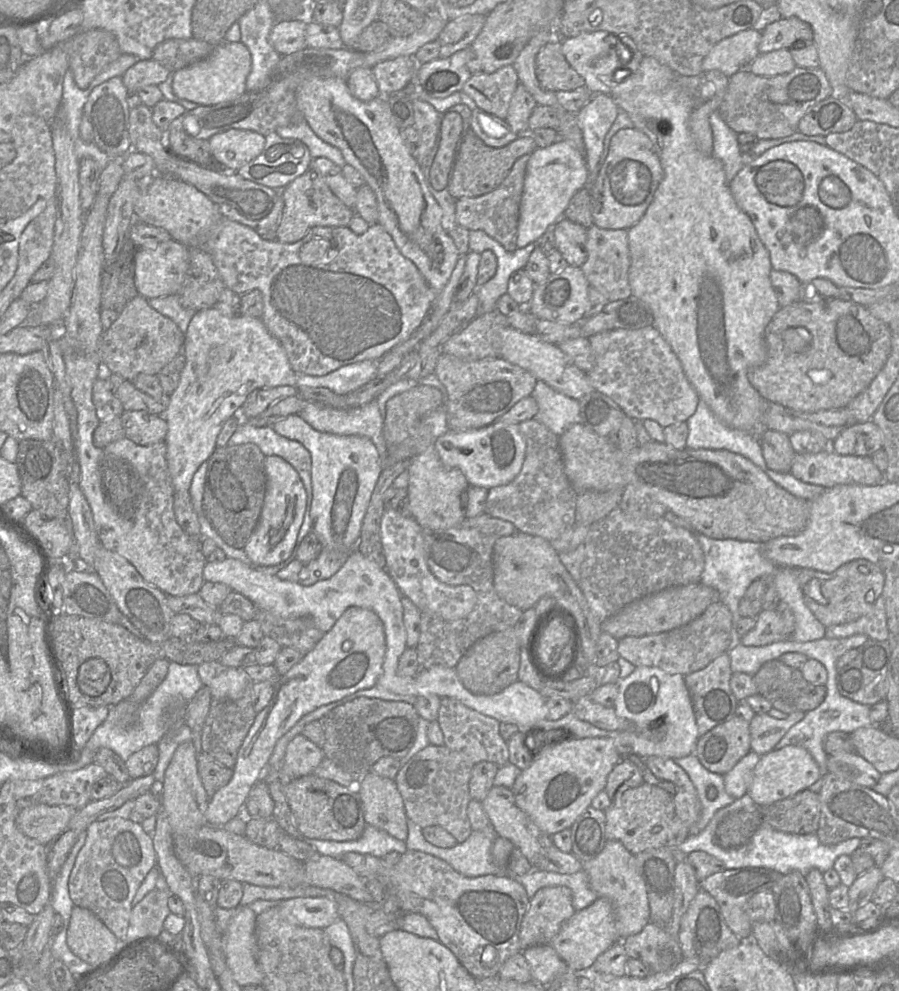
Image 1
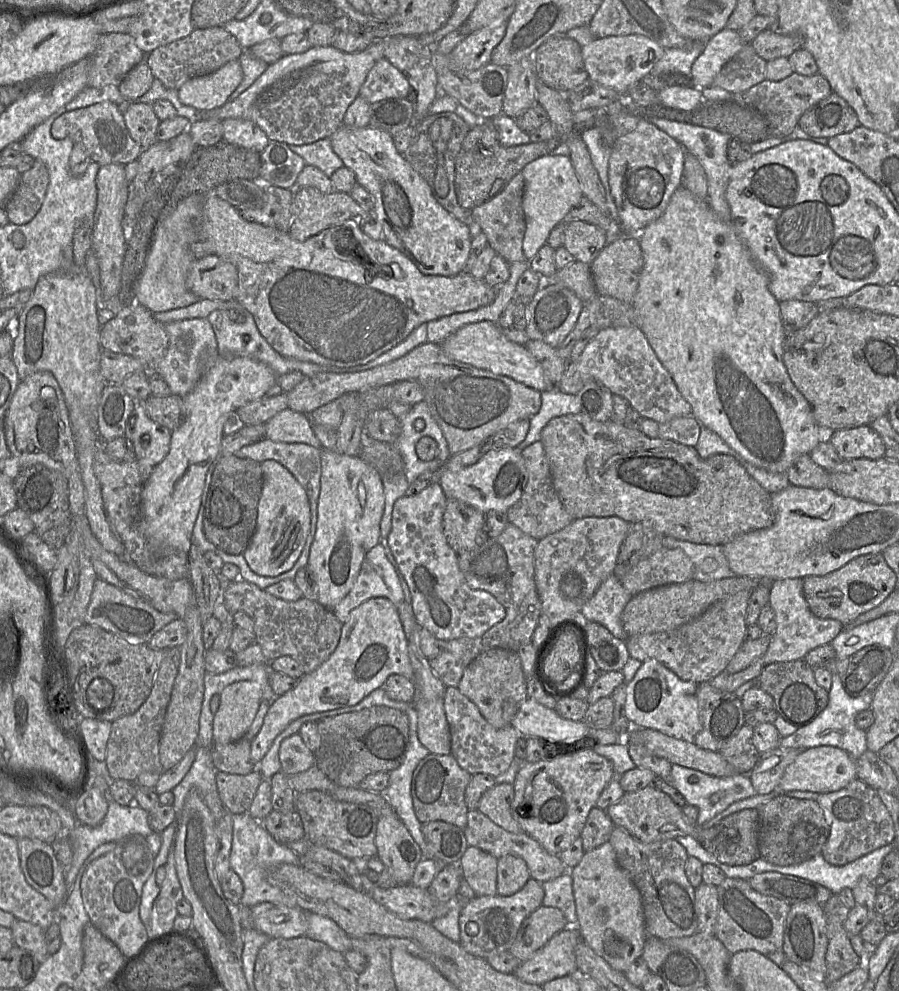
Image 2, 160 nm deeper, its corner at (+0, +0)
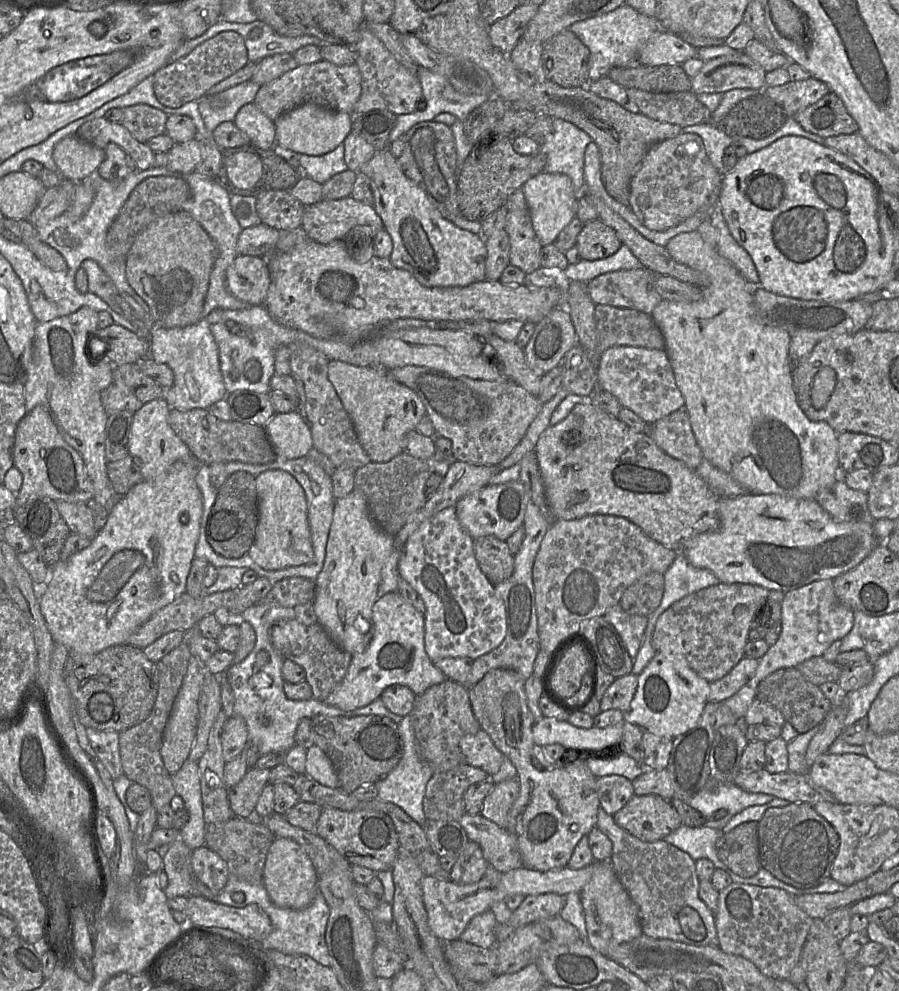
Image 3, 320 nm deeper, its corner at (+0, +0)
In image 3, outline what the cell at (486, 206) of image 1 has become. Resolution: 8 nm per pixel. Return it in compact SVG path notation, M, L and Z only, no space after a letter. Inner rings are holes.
M523 188L513 192L505 203L507 215L504 230L510 240L510 264L526 274L541 268L543 245L537 237Z

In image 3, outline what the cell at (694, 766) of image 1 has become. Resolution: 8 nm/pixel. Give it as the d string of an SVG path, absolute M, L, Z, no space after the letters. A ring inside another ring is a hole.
M709 778L704 788L688 805L698 810L706 819L704 826L723 829L729 820L745 808L764 805L774 796L742 790L734 784L723 784Z

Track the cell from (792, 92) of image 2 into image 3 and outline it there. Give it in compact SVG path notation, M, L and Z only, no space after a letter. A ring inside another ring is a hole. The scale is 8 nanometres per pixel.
M810 77L801 81L788 81L781 86L765 86L763 92L779 104L788 115L796 116L802 109L816 103L830 92L829 86Z

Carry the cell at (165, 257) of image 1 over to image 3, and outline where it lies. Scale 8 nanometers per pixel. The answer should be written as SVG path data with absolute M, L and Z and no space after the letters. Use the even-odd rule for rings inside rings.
M238 255L226 270L227 290L250 305L263 305L270 286L266 258Z

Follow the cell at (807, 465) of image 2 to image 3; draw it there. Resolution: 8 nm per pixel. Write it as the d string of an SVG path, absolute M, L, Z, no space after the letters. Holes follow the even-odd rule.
M841 478L832 486L820 490L817 493L816 500L834 521L865 522L869 524L875 522L868 508L867 493L850 488Z

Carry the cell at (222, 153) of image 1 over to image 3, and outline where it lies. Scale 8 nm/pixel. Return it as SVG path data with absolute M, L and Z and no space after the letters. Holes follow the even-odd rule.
M254 103L245 104L237 112L234 124L247 134L250 145L273 149L276 144L276 123Z

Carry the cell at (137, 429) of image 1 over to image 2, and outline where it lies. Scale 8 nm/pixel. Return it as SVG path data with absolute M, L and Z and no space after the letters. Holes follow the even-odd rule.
M138 403L127 421L123 437L135 458L151 467L156 467L170 450L171 431L150 419Z

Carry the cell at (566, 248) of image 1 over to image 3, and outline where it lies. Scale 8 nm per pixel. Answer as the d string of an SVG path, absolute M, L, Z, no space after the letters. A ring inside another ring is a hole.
M600 219L585 223L575 247L583 260L599 260L615 254L622 242L614 229Z

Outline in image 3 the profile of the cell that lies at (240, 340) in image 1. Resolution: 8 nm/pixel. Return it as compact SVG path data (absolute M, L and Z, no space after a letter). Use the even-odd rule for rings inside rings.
M176 461L163 474L151 481L142 480L125 495L116 497L107 520L101 530L92 539L90 545L67 559L50 567L50 575L46 584L39 588L39 607L46 626L55 643L65 646L70 652L80 654L96 654L102 650L120 644L128 644L129 637L156 612L173 602L186 591L187 577L195 558L195 547L199 538L200 521L203 513L201 492L196 484L196 474L200 463L190 464Z

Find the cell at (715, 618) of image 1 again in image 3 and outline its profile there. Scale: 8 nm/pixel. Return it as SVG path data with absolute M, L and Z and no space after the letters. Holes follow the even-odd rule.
M720 582L685 596L659 616L652 645L656 653L683 656L700 677L715 682L745 656L749 631L768 594L769 590L759 585Z

